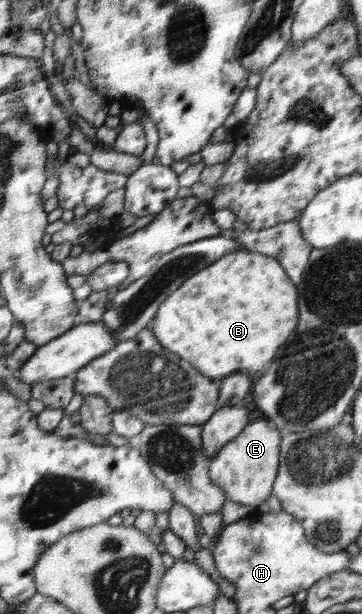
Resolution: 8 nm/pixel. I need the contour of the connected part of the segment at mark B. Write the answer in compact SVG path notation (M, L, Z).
M246 249L224 254L180 284L158 308L154 316L154 337L178 356L198 366L203 375L225 378L242 372L262 372L274 360L276 350L288 340L298 324L298 294L284 267L272 256Z

